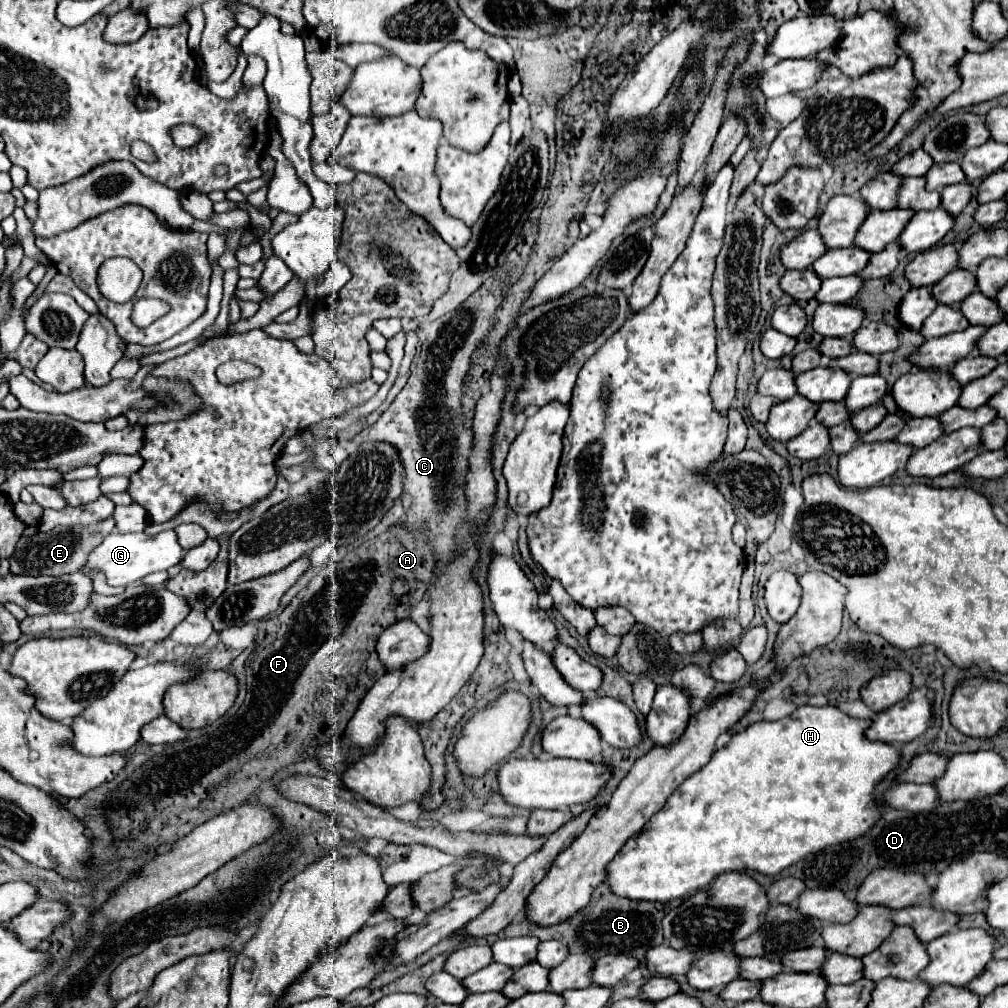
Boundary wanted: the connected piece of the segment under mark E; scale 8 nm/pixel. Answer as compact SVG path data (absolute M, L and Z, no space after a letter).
M106 518L96 526L72 526L56 528L46 534L36 534L32 538L20 538L16 552L10 558L10 572L30 574L30 576L64 576L82 570L88 554L114 530L114 518Z

